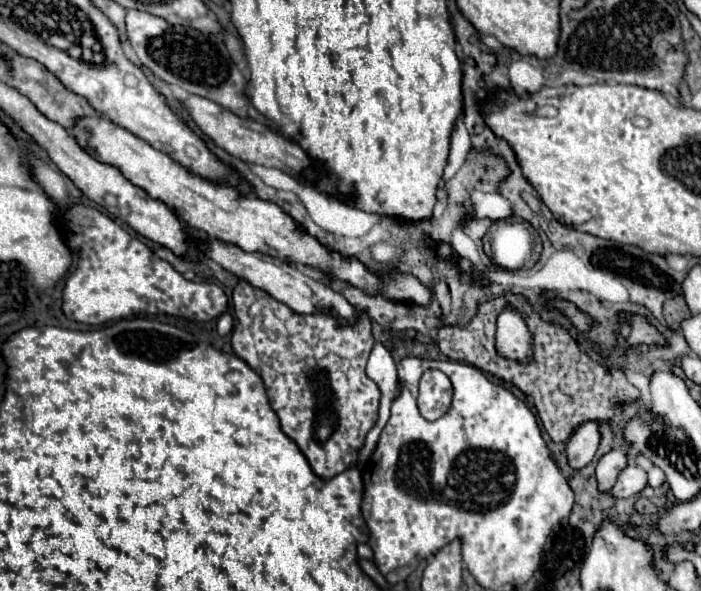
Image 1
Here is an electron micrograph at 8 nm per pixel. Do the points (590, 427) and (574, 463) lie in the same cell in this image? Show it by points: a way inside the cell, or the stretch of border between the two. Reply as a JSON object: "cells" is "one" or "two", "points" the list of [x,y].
{"cells":"one","points":[[577,464]]}

